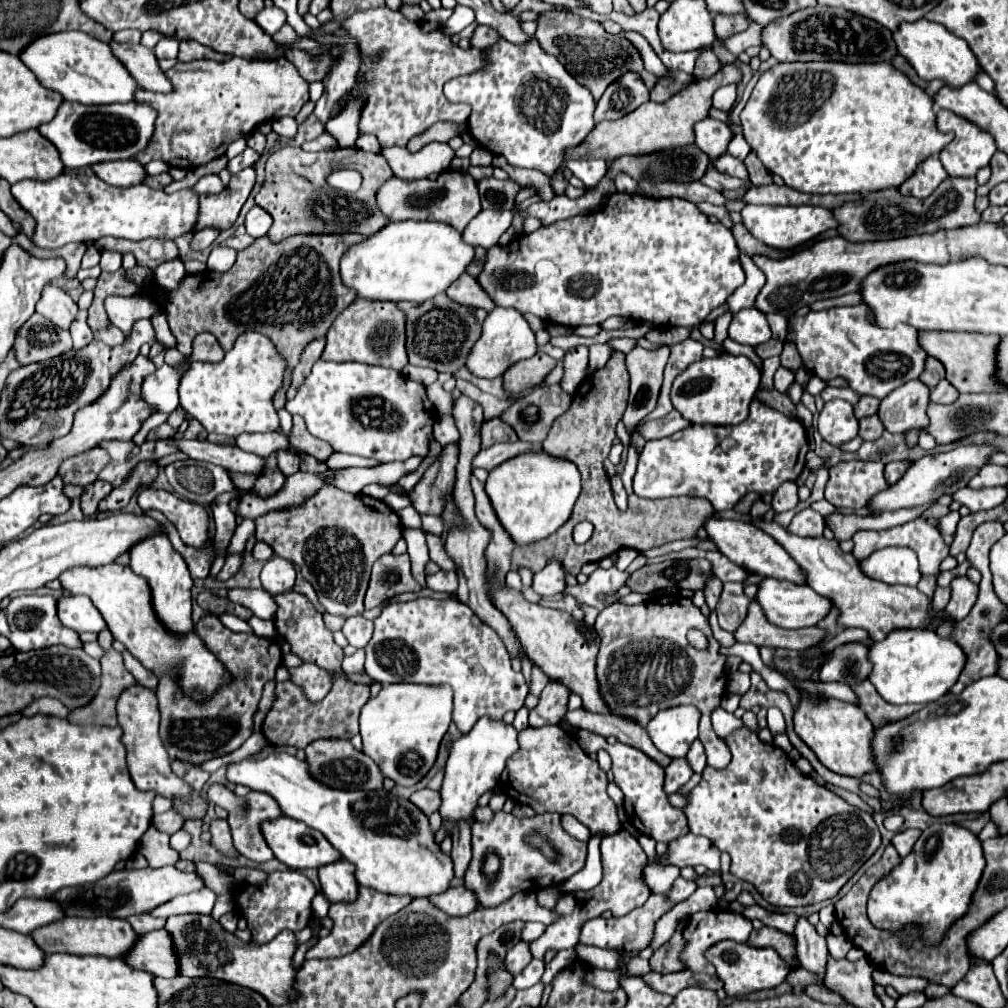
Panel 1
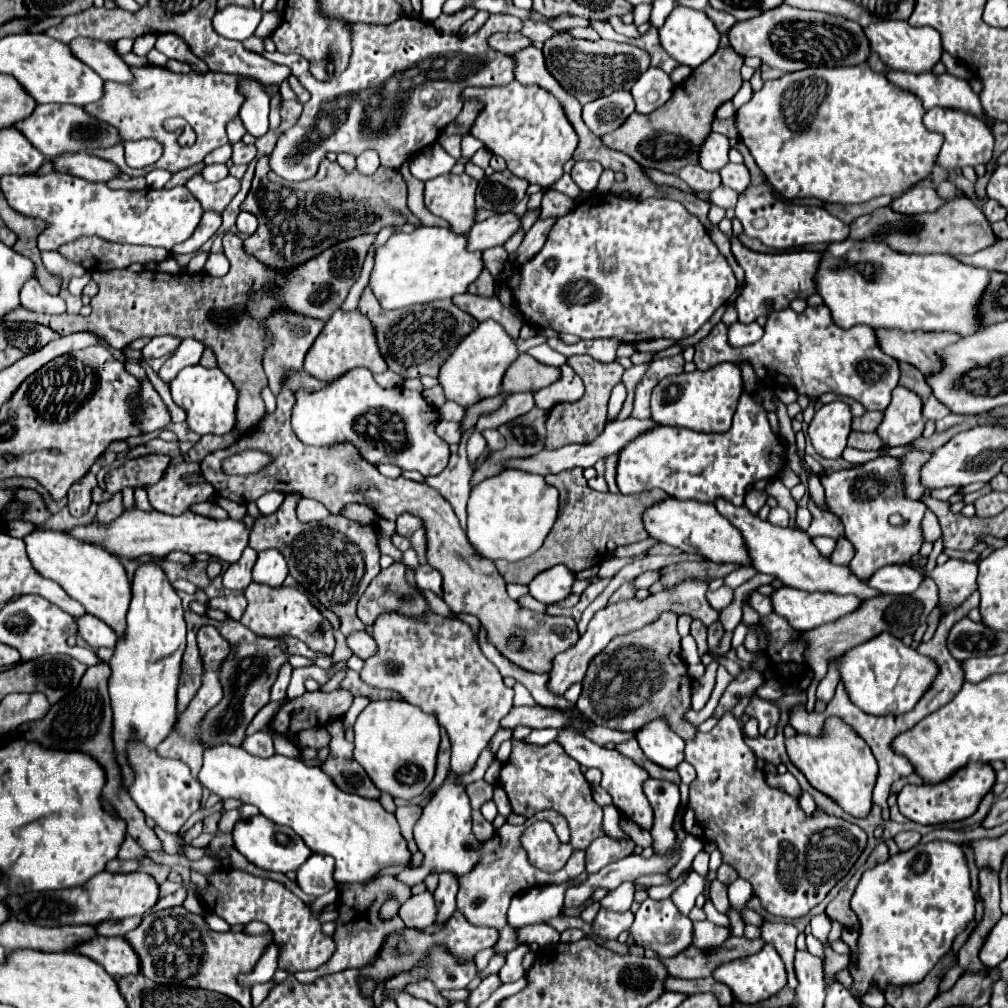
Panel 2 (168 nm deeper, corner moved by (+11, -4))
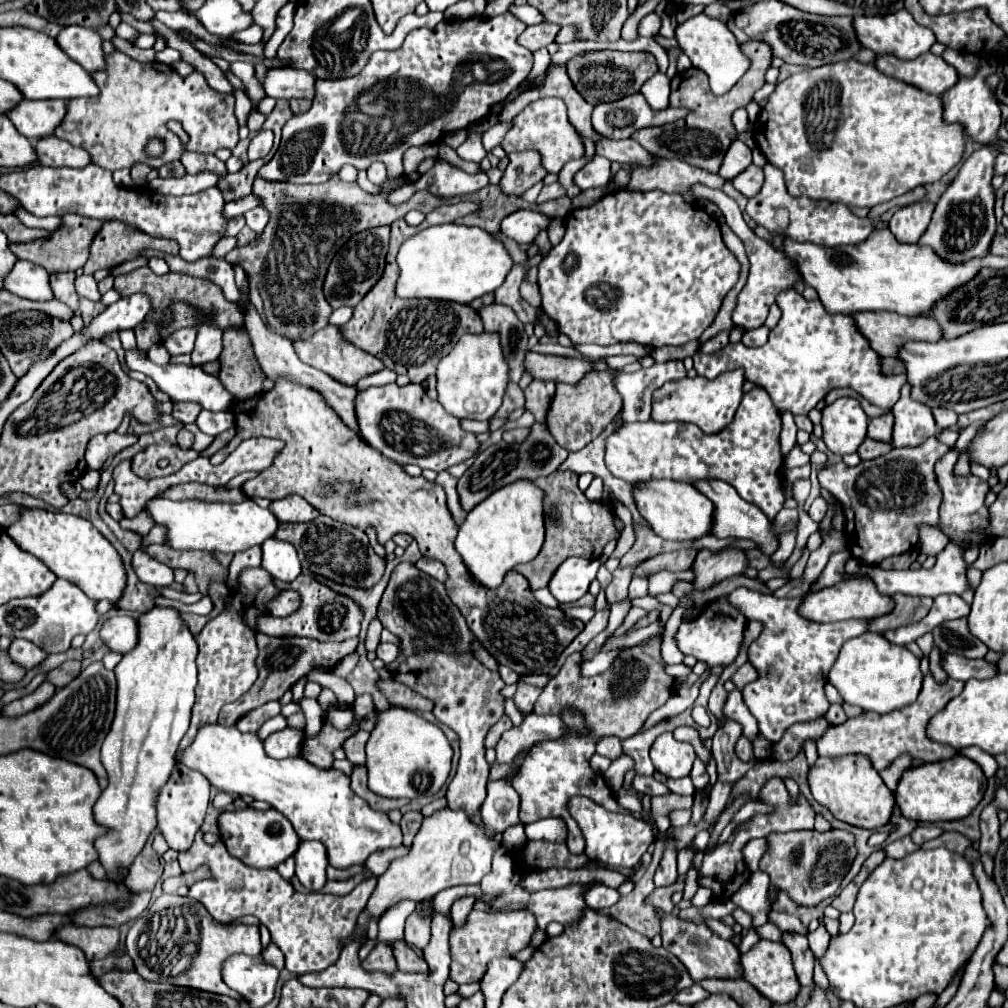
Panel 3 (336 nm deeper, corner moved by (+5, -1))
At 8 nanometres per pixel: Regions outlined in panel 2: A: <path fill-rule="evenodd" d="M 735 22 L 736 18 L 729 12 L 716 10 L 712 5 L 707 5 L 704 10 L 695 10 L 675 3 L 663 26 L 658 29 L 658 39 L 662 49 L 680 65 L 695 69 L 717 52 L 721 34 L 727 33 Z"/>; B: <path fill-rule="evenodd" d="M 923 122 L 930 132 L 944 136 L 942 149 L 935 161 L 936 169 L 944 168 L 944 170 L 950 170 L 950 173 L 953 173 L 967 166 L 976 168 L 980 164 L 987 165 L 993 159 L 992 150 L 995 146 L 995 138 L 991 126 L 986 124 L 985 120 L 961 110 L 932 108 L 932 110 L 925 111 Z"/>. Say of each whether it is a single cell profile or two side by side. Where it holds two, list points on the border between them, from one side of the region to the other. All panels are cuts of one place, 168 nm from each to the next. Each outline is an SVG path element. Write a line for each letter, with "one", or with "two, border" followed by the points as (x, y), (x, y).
A: two, border (703, 10), (712, 22), (720, 34)
B: one

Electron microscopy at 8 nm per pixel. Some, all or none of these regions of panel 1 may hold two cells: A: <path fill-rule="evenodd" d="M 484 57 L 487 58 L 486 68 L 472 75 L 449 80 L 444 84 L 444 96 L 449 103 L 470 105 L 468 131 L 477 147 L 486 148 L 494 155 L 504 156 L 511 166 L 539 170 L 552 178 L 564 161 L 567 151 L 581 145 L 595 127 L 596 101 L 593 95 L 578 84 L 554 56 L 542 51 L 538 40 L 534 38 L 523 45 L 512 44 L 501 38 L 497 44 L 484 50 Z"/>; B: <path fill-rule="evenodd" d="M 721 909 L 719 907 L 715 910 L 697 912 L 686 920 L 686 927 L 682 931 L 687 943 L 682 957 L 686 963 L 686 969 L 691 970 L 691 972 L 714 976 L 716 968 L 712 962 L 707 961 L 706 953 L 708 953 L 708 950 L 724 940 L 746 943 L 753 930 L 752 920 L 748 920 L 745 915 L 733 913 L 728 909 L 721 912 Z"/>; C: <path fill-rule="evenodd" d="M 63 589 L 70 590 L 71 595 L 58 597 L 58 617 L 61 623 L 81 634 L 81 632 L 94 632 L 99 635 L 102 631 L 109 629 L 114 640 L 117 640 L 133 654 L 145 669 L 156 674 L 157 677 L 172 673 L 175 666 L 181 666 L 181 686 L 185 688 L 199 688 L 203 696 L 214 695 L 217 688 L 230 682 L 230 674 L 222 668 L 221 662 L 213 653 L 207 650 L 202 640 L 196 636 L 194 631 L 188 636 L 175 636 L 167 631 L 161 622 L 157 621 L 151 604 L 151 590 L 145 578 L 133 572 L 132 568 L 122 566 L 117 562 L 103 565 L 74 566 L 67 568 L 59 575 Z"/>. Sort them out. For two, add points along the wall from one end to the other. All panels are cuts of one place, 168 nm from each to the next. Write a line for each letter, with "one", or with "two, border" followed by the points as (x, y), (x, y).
A: one
B: one
C: two, border (71, 595), (86, 595), (108, 628)

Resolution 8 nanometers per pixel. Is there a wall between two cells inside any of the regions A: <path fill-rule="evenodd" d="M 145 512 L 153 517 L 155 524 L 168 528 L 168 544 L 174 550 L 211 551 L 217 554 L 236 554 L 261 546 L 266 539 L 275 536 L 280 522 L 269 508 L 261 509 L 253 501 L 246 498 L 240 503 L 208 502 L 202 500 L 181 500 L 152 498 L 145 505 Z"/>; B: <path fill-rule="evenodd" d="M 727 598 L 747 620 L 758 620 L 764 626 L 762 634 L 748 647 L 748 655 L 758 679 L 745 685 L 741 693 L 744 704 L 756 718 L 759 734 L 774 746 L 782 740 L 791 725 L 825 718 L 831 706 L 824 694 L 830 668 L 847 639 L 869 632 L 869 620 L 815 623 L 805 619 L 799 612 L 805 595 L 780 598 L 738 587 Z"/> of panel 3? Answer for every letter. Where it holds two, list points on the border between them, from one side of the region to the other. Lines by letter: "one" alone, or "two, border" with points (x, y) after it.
A: one
B: one

